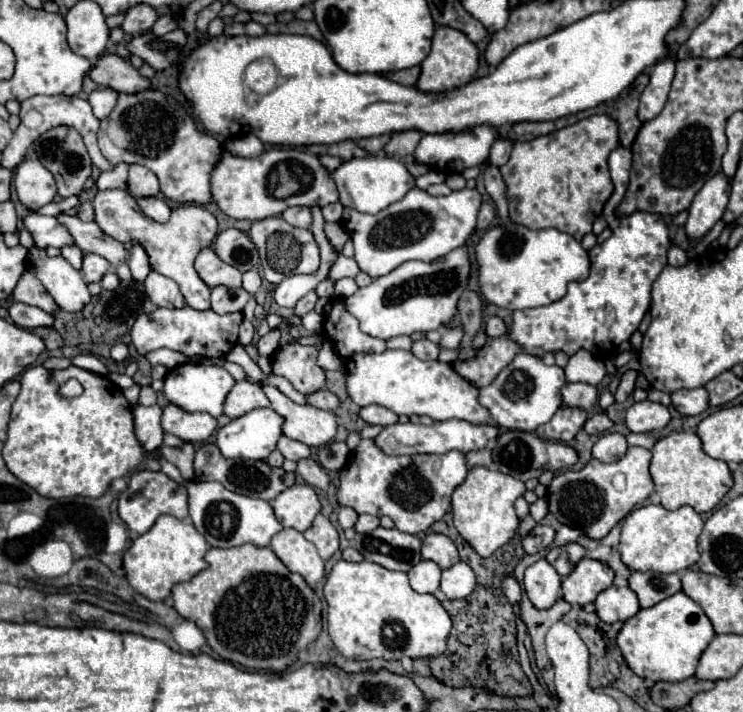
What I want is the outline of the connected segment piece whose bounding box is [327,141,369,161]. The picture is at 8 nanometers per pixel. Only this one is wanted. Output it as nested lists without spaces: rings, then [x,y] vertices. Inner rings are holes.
[[[343,141],[343,143],[335,143],[335,145],[329,145],[327,147],[327,153],[329,155],[335,155],[335,157],[341,157],[341,159],[353,159],[353,157],[365,157],[369,155],[367,151],[359,149],[353,141]]]

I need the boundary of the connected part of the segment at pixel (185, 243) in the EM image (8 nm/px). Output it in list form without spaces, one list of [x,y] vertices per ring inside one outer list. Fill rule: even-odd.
[[[123,189],[99,191],[93,199],[93,207],[95,207],[97,225],[101,227],[101,231],[105,231],[107,235],[115,237],[117,241],[121,241],[125,245],[129,245],[133,239],[141,241],[141,245],[145,247],[145,251],[149,255],[151,269],[173,279],[179,285],[179,289],[185,297],[185,303],[191,309],[205,311],[211,307],[211,303],[209,303],[211,289],[201,281],[201,277],[197,275],[197,271],[193,267],[197,253],[205,247],[209,247],[217,237],[217,219],[205,207],[201,207],[201,205],[179,207],[171,213],[171,219],[163,225],[145,217],[143,211],[139,209],[139,205],[135,203],[133,195]]]

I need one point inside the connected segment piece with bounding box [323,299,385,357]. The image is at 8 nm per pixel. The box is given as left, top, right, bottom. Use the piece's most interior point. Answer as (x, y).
(340, 326)

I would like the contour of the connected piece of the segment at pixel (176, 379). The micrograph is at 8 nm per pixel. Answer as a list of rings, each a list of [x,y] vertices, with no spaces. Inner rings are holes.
[[[183,363],[167,373],[163,395],[169,403],[177,405],[187,413],[205,411],[213,417],[219,417],[223,415],[223,403],[227,393],[233,389],[233,385],[235,385],[235,379],[223,367],[205,365],[205,363]]]

